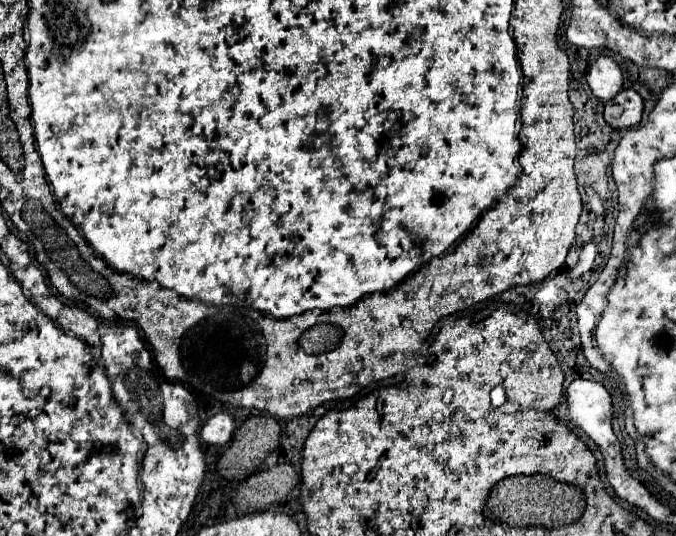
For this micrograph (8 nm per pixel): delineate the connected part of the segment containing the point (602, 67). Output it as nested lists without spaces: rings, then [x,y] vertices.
[[[603,55],[591,65],[591,69],[587,73],[587,83],[593,91],[593,95],[607,103],[623,89],[623,73],[611,57]]]

